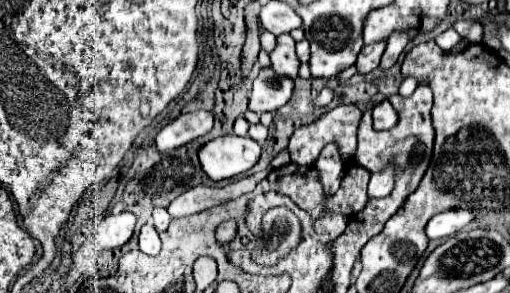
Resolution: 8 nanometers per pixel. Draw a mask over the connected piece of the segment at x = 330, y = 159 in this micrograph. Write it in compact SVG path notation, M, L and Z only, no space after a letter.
M333 142L323 148L323 152L319 154L319 158L315 162L315 168L321 174L325 198L335 194L345 176L345 162L343 162L343 156L339 154L339 148Z

